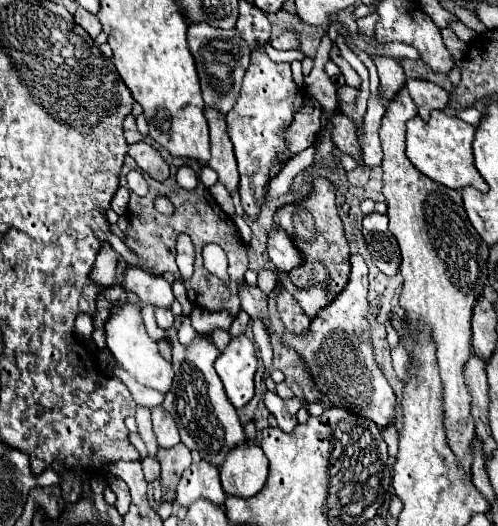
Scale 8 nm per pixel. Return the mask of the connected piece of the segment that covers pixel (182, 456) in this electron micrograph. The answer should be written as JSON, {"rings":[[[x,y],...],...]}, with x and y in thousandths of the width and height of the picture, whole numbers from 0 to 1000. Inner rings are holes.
{"rings":[[[353,844],[345,852],[317,852],[313,863],[325,901],[321,901],[321,928],[325,928],[325,947],[329,954],[349,954],[353,951],[353,920],[365,905],[365,897],[382,886],[382,856],[365,844]]]}

